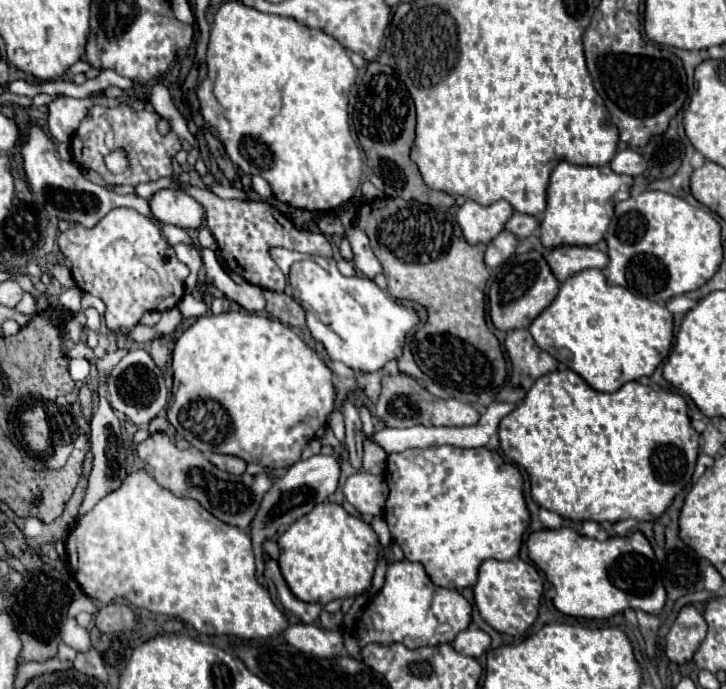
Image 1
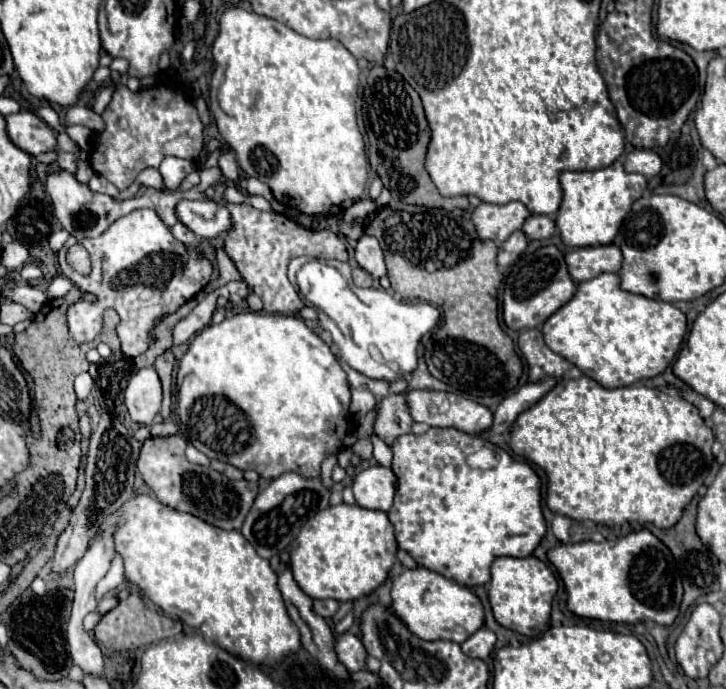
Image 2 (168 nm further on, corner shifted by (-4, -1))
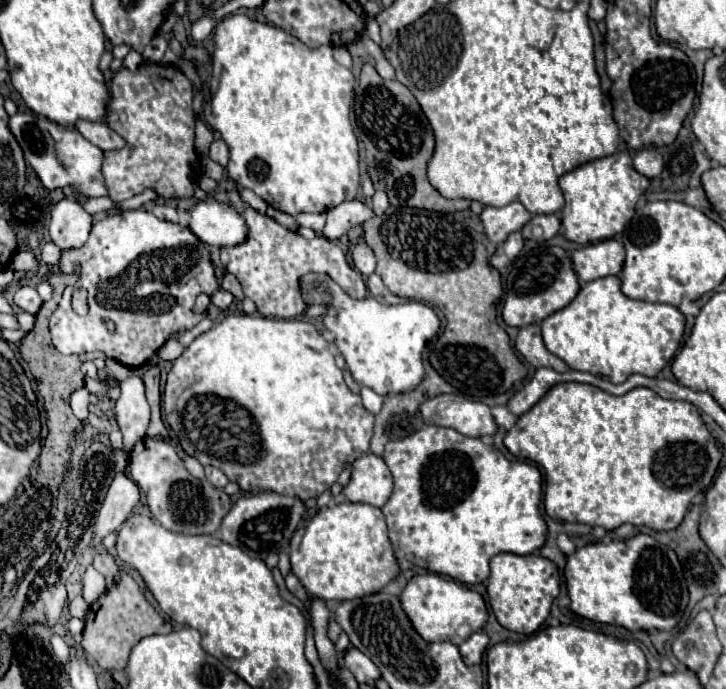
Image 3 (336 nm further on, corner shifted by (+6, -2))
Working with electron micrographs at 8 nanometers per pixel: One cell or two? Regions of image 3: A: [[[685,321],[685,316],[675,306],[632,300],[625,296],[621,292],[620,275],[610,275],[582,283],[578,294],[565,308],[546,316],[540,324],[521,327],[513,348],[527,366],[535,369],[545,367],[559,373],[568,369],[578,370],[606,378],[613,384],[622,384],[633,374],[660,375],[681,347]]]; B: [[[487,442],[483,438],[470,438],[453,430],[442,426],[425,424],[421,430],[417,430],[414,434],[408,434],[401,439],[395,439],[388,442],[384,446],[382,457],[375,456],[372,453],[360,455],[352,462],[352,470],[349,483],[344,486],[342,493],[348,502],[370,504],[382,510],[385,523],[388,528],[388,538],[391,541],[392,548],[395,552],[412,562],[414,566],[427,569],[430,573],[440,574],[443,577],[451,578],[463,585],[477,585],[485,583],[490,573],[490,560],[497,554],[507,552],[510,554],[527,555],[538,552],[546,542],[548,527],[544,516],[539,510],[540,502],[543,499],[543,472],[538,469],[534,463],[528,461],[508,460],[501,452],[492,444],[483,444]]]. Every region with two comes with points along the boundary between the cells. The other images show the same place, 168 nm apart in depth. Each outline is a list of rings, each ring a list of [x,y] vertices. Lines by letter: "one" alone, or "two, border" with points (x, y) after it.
A: two, border (540, 324), (542, 342), (552, 353), (560, 357), (568, 368)
B: two, border (382, 456), (382, 460), (392, 478), (392, 491), (381, 508)

